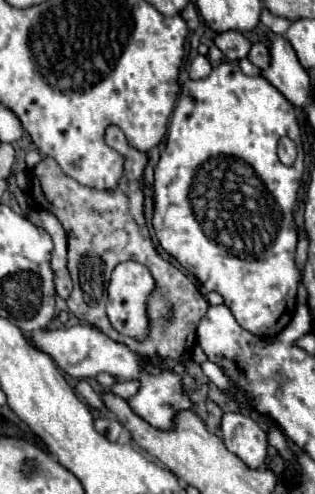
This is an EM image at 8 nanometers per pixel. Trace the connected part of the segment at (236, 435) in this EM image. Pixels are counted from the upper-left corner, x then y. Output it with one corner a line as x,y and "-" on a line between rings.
225,413
221,419
223,443
247,467
257,469
267,457
265,431
243,413

